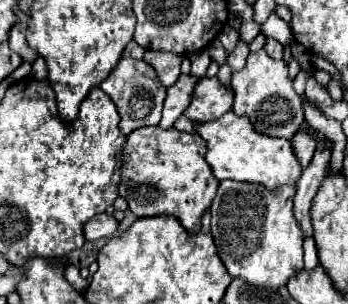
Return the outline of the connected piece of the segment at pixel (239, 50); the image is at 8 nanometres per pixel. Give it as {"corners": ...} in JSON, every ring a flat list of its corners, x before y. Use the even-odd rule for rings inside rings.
{"corners":[[239,40,237,48,227,56,227,64,231,66,233,72,239,72,239,68,245,68,245,60,249,56,249,46]]}

